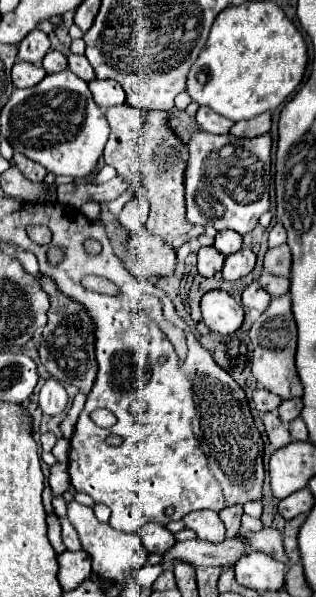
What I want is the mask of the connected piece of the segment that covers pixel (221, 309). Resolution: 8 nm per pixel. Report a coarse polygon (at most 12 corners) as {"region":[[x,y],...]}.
{"region":[[227,291],[203,295],[201,313],[215,333],[233,333],[243,309]]}

